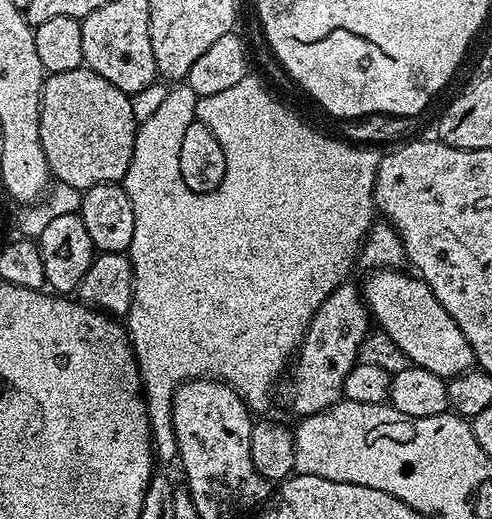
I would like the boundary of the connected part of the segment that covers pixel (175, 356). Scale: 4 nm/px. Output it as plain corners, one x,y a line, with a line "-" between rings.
254,77
237,81
233,89
224,89
221,93
213,93
205,100
207,127
221,141
221,149
225,149
225,177
217,189
209,193
193,193
185,181
181,181
179,169
179,154
181,153
181,137
183,130
193,121
191,110
197,104
193,89
185,85
175,85
170,88
165,102
149,117
149,121
138,124
133,141
133,157
121,186
129,193
129,201
133,201
135,220
133,221
133,241
129,248
129,258
133,269
135,292
131,298
131,308
125,316
125,330
131,341
131,351
135,354
135,363
139,366
139,381
141,394
147,403
147,416
151,422
151,437
153,440
153,455
156,460
167,463
179,454
175,444
175,434
171,428
173,413
173,397
175,390
190,379
221,379
228,383
238,393
248,407
258,408
259,383
271,383
275,378
288,370
289,360
294,356
303,335
309,329
311,318
321,309
325,297
333,293
341,284
348,282
351,266
357,263
359,249
364,238
373,226
377,215
375,206
375,178
379,168
380,156
371,152
367,145
356,145
342,138
330,139
319,131
312,131
307,123
302,123
283,103
278,103
269,92
263,89
263,83

